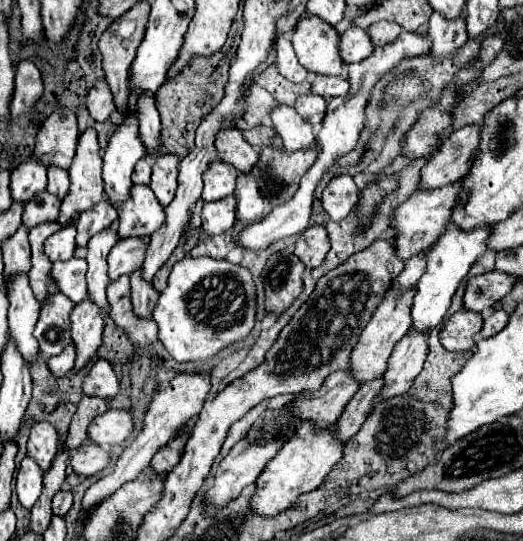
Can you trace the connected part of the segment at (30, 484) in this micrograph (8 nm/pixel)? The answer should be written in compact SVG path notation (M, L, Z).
M25 456L21 460L19 472L17 472L17 496L19 502L31 510L33 504L37 502L37 498L41 496L41 480L43 480L43 470L37 466L37 462L33 462L33 458Z

